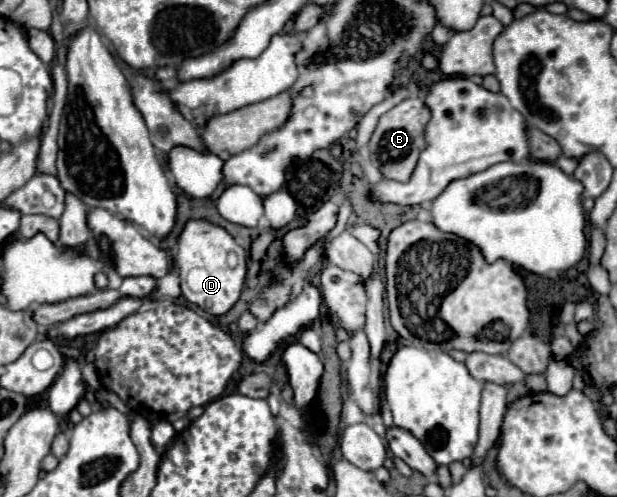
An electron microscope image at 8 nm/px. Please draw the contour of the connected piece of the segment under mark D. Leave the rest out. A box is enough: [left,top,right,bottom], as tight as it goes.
[174,218,246,316]

